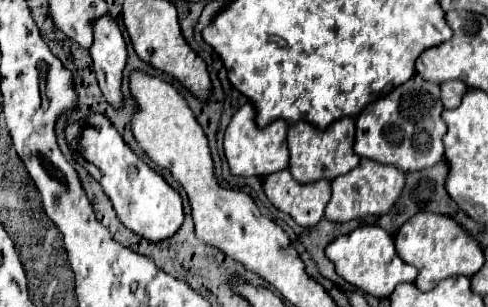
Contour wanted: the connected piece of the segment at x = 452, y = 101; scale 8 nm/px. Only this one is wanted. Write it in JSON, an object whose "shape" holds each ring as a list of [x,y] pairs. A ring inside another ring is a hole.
{"shape":[[[445,81],[441,85],[441,103],[443,103],[443,107],[445,109],[455,109],[461,103],[465,91],[467,91],[467,87],[465,87],[463,81]]]}

